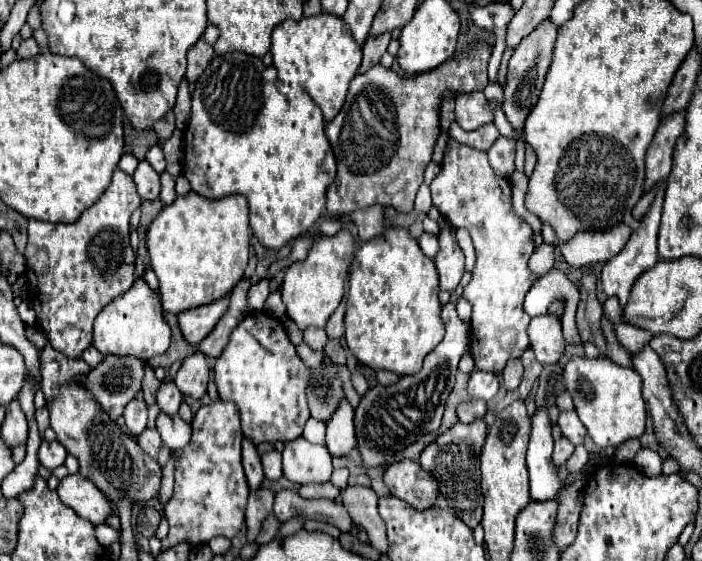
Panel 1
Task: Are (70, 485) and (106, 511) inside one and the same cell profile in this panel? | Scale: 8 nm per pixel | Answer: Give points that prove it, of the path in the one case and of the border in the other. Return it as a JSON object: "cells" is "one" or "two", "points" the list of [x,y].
{"cells":"one","points":[[74,501],[102,507]]}

